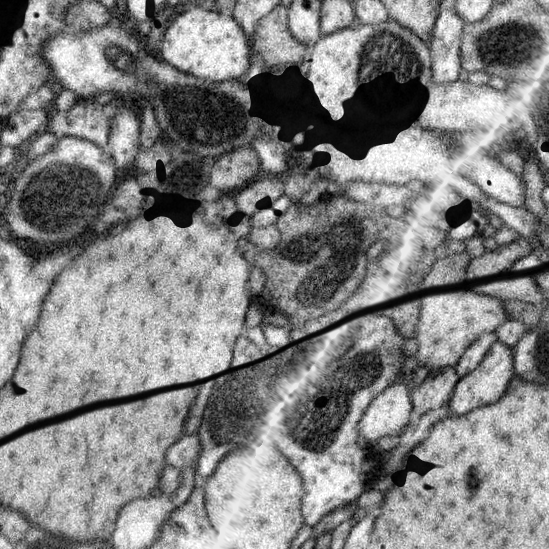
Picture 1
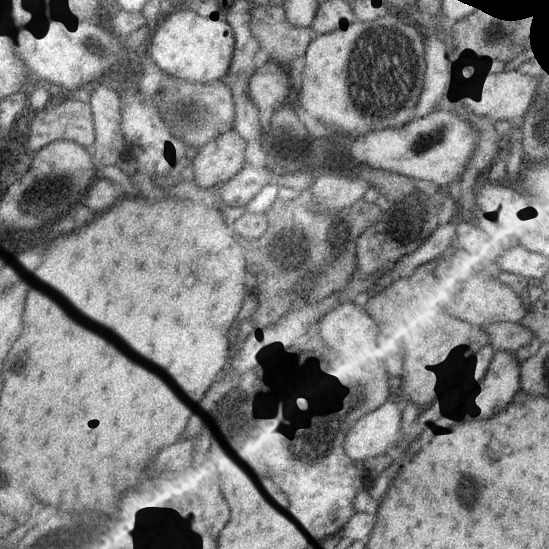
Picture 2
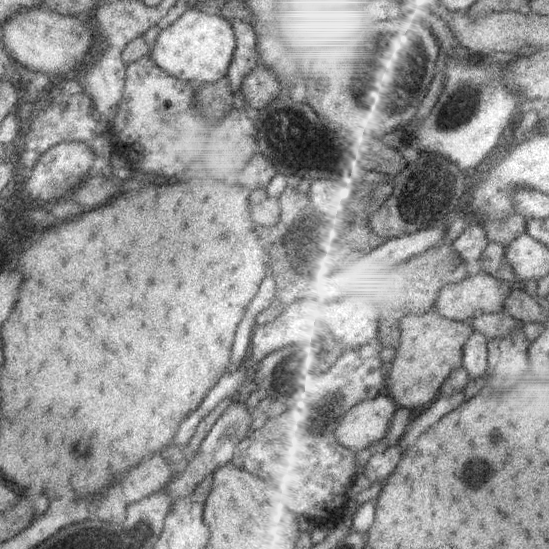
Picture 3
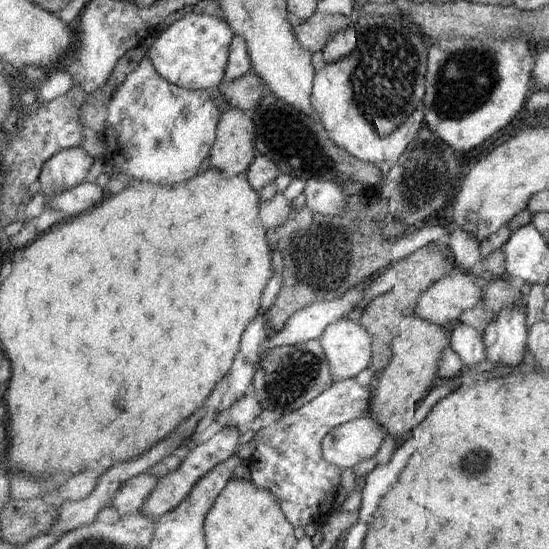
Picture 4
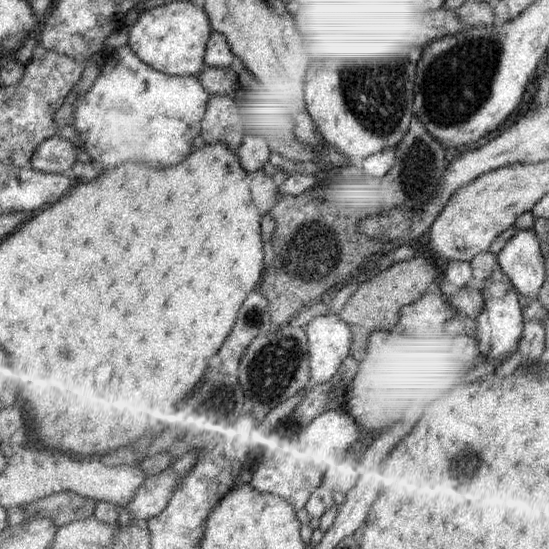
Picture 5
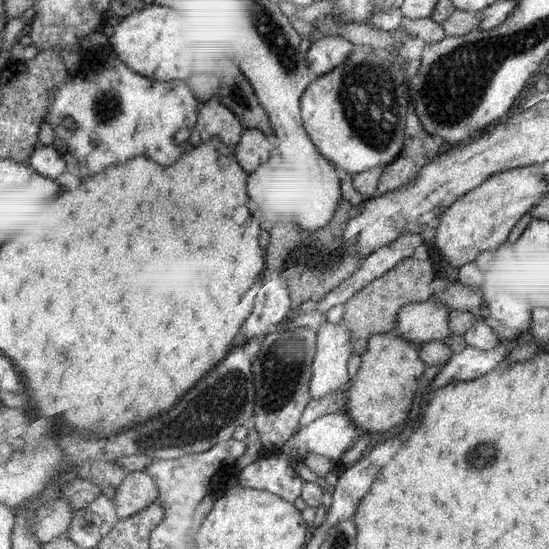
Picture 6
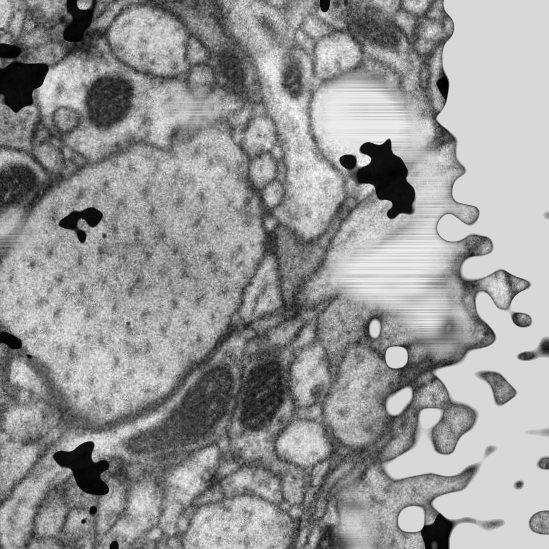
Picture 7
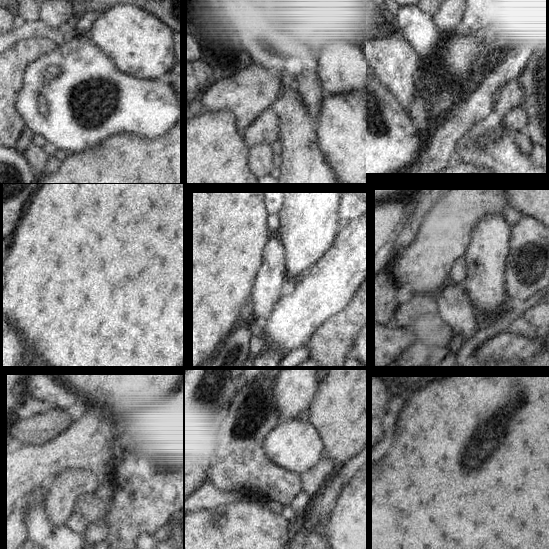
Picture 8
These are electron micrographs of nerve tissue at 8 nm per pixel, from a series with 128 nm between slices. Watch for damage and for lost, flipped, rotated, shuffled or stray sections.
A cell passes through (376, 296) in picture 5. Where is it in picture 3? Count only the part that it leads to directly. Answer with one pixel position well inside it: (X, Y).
(413, 287)

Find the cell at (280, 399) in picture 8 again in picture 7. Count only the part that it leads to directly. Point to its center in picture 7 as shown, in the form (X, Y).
(311, 382)

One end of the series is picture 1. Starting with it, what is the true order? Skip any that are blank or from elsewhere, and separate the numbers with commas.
1, 2, 3, 4, 5, 6, 7, 8

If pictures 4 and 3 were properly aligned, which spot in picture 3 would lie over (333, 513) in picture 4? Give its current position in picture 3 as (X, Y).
(333, 495)

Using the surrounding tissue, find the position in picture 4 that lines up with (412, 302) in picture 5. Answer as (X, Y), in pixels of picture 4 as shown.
(418, 293)

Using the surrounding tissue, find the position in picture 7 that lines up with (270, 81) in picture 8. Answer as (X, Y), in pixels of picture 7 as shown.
(266, 81)

